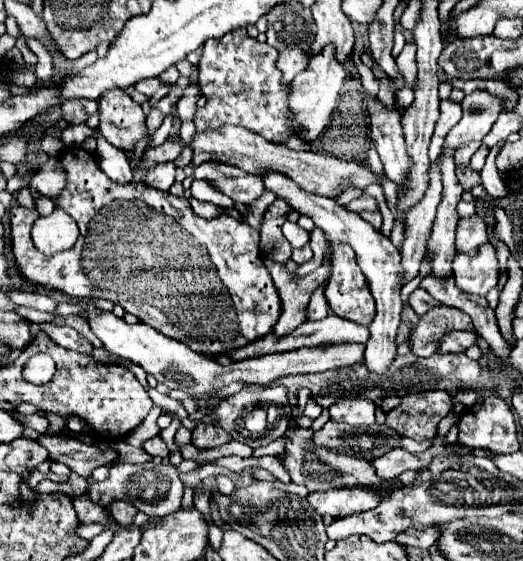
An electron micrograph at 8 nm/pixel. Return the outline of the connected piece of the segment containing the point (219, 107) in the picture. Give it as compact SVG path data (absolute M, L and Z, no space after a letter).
M244 29L206 41L198 63L198 85L208 103L194 115L196 131L218 129L220 125L242 125L274 143L294 135L288 121L288 85L280 83L282 73L276 67L276 59L278 51L274 47L248 37Z

